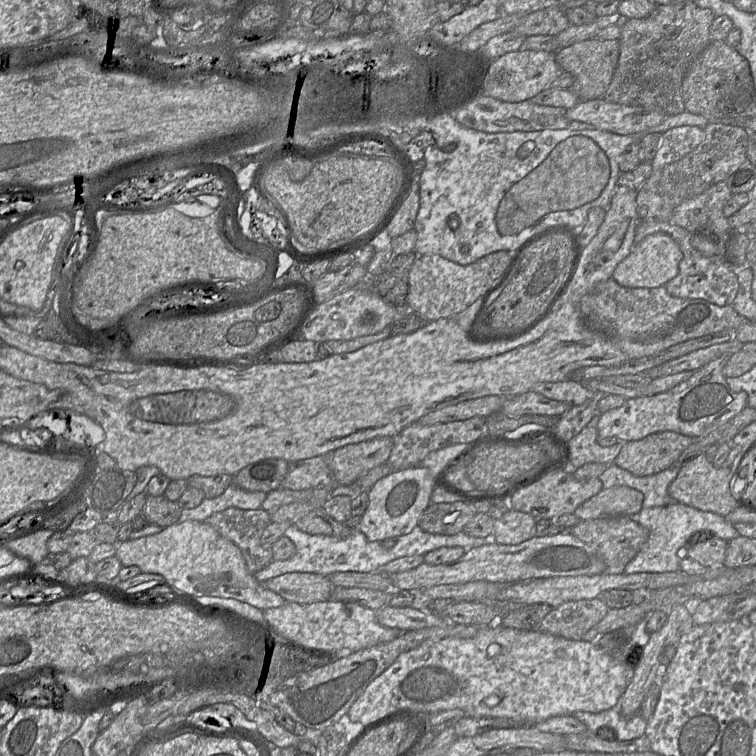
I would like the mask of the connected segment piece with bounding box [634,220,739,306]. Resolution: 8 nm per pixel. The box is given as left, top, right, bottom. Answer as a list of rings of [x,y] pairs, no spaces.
[[[639,220],[635,231],[634,245],[655,233],[671,236],[683,253],[678,274],[664,285],[669,294],[684,299],[704,299],[718,306],[732,304],[738,292],[739,282],[733,265],[728,260],[719,259],[717,255],[710,257],[702,255],[692,245],[693,233],[670,221]]]

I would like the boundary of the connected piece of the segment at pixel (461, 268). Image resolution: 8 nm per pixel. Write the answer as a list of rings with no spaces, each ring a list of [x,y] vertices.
[[[505,250],[490,253],[474,263],[460,265],[440,255],[417,255],[408,276],[407,307],[418,313],[423,319],[438,320],[454,318],[458,313],[473,304],[511,265],[514,252]]]

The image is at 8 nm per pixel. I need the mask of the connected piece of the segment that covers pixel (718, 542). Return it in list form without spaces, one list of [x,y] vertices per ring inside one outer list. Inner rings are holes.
[[[709,531],[696,532],[689,538],[687,555],[707,568],[722,566],[727,542],[717,536],[710,535]],[[707,539],[708,542],[702,542]]]

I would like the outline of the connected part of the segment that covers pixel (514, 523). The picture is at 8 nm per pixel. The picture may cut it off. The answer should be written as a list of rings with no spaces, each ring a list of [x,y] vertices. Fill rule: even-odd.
[[[510,509],[494,520],[492,540],[505,545],[520,544],[536,536],[536,522],[533,515]]]

